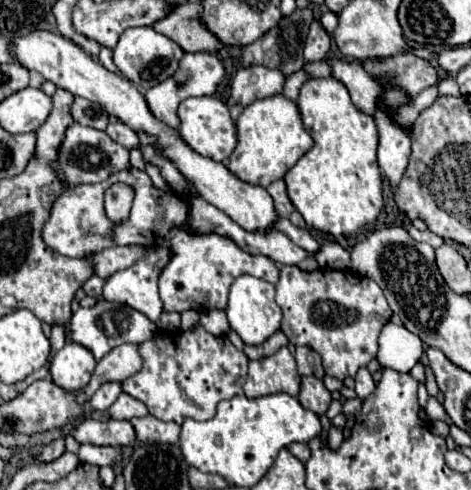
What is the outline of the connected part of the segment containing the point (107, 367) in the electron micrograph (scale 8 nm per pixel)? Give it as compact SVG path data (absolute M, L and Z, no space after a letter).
M122 343L118 347L114 347L104 359L98 361L98 367L88 383L88 387L84 387L78 393L78 399L82 403L88 403L90 397L94 395L94 391L108 381L124 381L132 375L136 375L136 371L140 371L142 367L142 359L140 359L140 351L136 343Z

